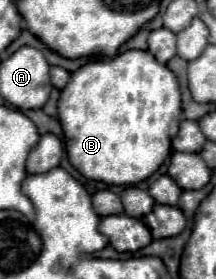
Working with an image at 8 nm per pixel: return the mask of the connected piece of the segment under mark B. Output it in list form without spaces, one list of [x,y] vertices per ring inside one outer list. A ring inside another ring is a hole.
[[[125,51],[113,59],[89,61],[71,75],[59,97],[59,123],[71,165],[93,181],[107,185],[137,185],[151,177],[171,155],[171,139],[181,123],[181,91],[177,77],[149,51]]]

